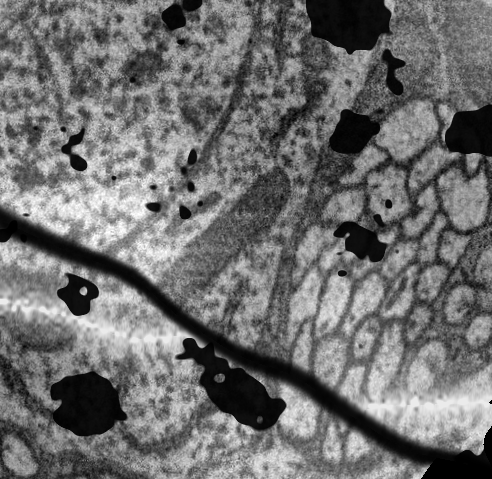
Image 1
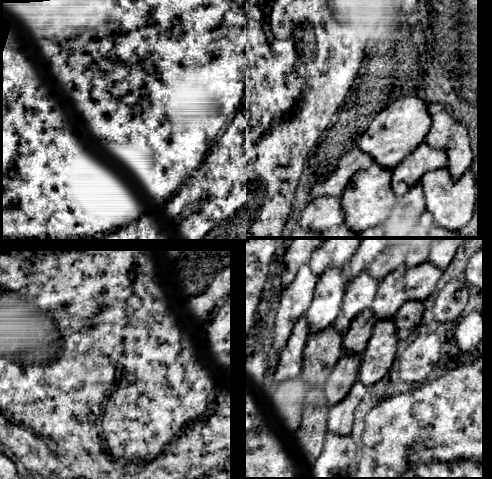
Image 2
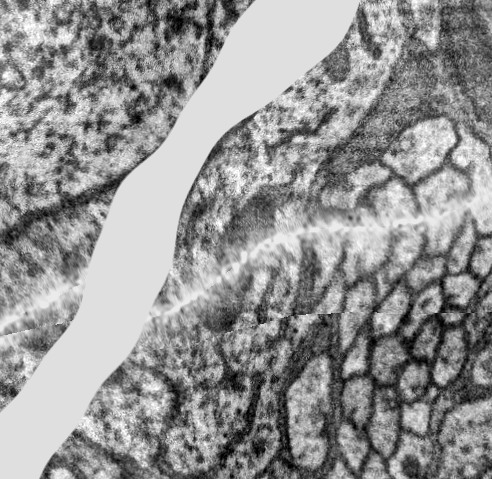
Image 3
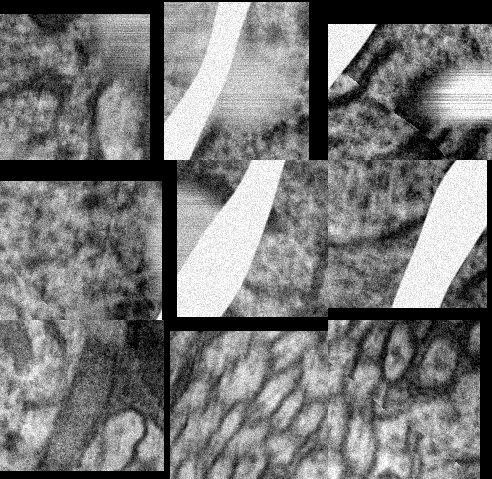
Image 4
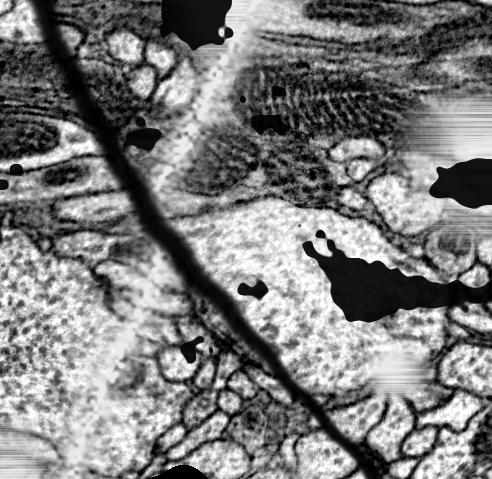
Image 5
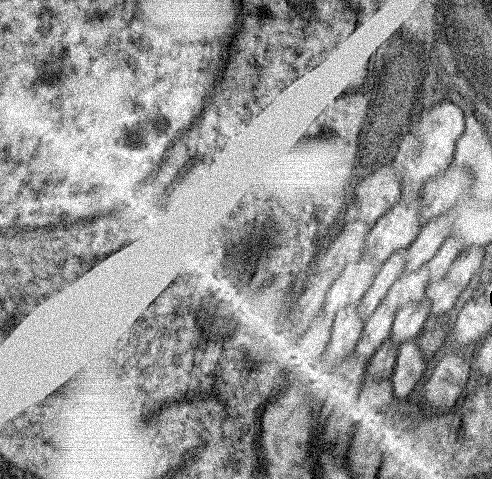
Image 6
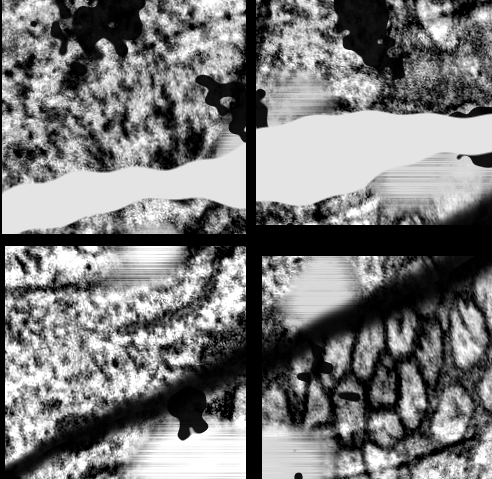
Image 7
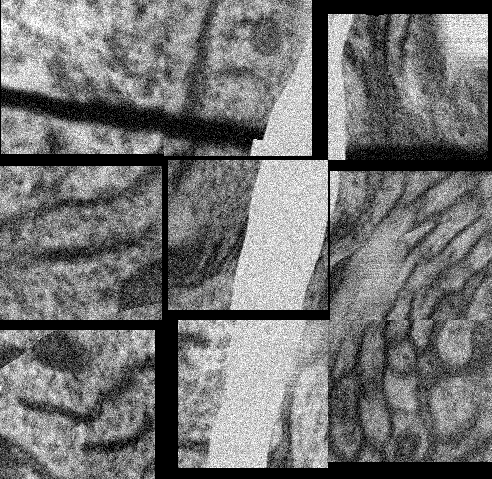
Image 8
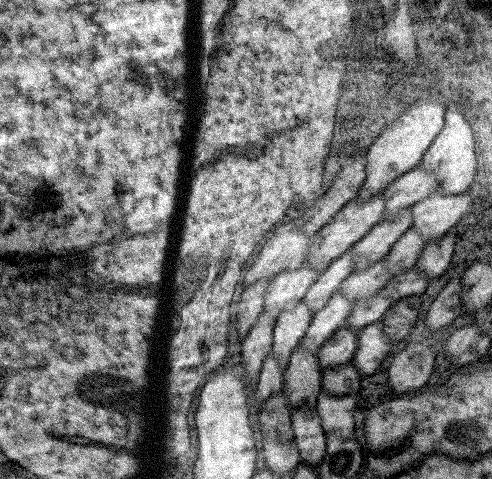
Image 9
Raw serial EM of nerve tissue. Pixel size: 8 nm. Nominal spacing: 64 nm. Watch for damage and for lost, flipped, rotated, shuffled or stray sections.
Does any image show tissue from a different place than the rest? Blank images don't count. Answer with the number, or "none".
5

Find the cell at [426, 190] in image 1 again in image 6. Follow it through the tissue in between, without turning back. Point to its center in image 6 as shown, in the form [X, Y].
[432, 236]

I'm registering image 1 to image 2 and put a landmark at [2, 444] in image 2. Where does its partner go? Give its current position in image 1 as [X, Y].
[24, 432]

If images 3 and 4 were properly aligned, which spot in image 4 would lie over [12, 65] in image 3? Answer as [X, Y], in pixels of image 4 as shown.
[5, 225]

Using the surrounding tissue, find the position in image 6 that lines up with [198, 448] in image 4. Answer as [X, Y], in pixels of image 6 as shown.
[359, 291]

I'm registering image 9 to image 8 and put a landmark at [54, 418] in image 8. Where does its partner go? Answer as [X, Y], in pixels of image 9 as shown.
[87, 450]

